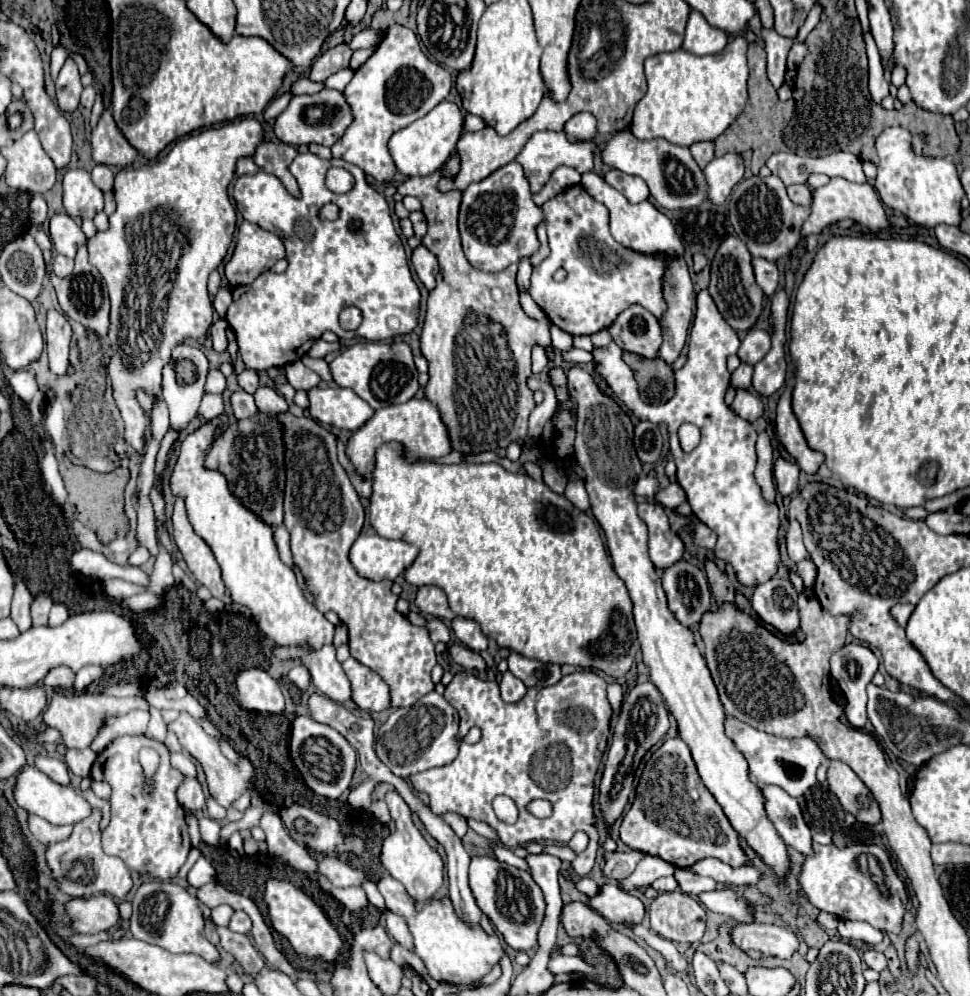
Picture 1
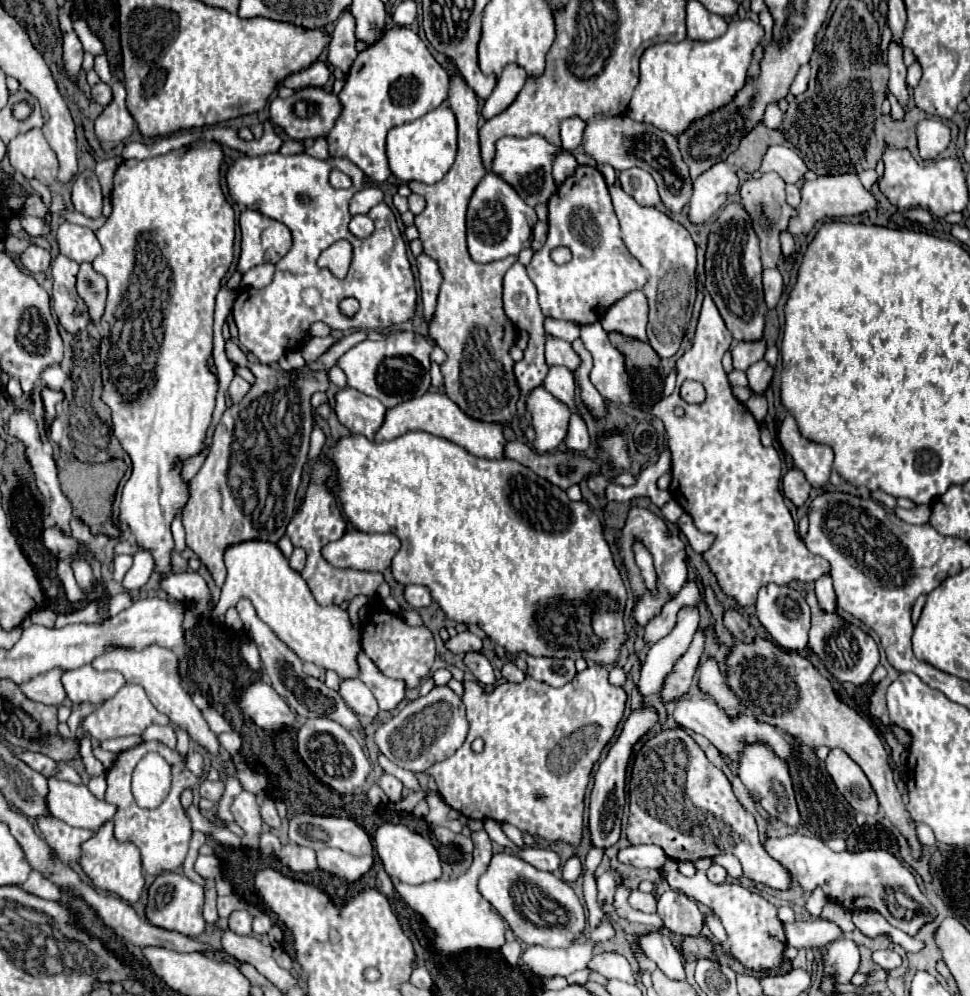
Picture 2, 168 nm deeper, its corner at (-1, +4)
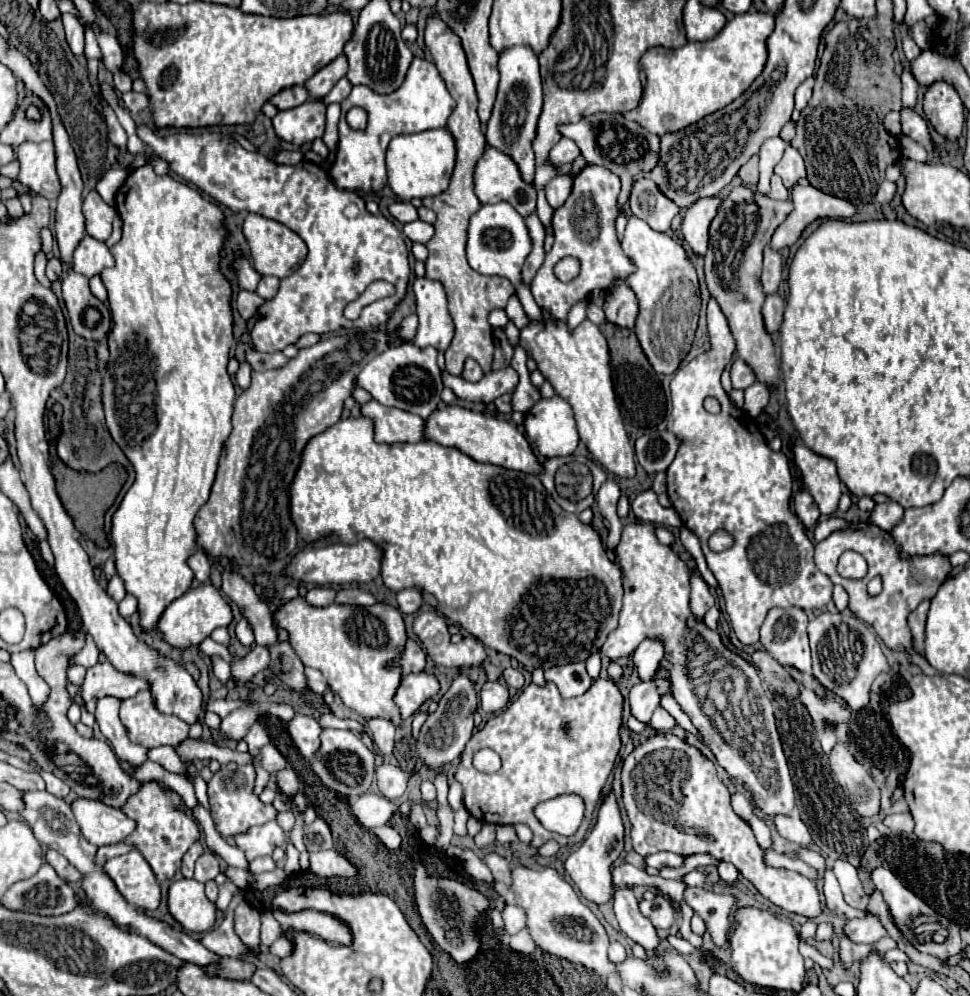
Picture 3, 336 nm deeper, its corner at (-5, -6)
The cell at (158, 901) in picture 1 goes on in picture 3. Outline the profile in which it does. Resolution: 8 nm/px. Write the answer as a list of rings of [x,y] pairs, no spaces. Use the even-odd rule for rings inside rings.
[[[178,879],[168,891],[168,909],[186,931],[210,931],[216,921],[216,905],[204,895],[204,883]]]

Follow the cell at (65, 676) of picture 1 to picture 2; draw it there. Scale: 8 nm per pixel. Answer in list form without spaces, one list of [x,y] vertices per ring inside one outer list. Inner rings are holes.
[[[84,665],[76,671],[66,671],[62,675],[66,695],[74,705],[84,701],[110,699],[124,683],[126,681],[118,671],[98,673],[96,669],[92,669],[92,665]]]

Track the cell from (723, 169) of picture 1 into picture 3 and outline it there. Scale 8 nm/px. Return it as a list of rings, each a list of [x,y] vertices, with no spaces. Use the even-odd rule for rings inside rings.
[[[704,197],[686,209],[686,215],[682,221],[682,237],[690,245],[694,255],[706,255],[708,227],[720,203],[722,201],[718,197]]]

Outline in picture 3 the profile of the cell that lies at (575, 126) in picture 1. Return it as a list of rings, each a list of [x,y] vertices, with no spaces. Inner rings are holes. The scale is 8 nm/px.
[[[562,137],[562,139],[550,149],[550,153],[548,153],[548,157],[546,157],[546,163],[548,163],[548,165],[554,165],[554,167],[562,167],[562,165],[570,165],[578,155],[580,155],[580,151],[578,151],[576,143],[574,143],[572,139]]]

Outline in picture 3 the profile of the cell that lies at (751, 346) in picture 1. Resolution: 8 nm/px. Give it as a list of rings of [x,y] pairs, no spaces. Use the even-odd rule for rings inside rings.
[[[736,359],[736,361],[732,363],[730,377],[732,377],[732,387],[734,387],[734,389],[746,389],[746,387],[750,387],[750,385],[756,381],[752,369],[750,369],[742,359]]]

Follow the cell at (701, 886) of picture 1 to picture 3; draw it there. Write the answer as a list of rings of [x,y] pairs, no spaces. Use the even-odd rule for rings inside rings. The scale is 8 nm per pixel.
[[[720,861],[718,873],[720,873],[720,879],[724,883],[734,883],[738,879],[738,869],[732,863],[726,863],[726,861]]]

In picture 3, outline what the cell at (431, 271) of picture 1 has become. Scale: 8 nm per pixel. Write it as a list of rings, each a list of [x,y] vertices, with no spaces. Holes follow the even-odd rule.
[[[422,277],[412,283],[412,291],[416,297],[416,313],[420,319],[414,345],[430,345],[438,351],[446,351],[454,337],[454,325],[446,309],[444,287],[438,281]]]

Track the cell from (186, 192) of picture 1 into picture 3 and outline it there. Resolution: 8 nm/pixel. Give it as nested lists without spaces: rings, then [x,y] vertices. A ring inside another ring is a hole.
[[[144,165],[140,169],[134,169],[128,179],[124,181],[124,185],[120,187],[118,195],[116,195],[116,209],[124,221],[122,227],[122,239],[120,243],[116,243],[110,251],[116,259],[116,265],[102,271],[102,281],[108,287],[108,301],[110,301],[110,309],[112,309],[112,331],[108,333],[108,347],[110,347],[110,363],[108,369],[104,373],[104,389],[102,389],[102,403],[104,403],[104,413],[106,413],[106,425],[108,431],[112,435],[112,439],[118,443],[118,447],[124,451],[124,455],[128,457],[128,461],[132,463],[134,471],[136,471],[136,481],[134,485],[128,489],[128,493],[124,495],[120,507],[116,509],[114,517],[112,517],[112,529],[110,529],[110,537],[114,543],[114,561],[116,561],[116,573],[118,577],[124,581],[124,589],[128,595],[134,595],[138,599],[138,617],[140,617],[140,627],[144,633],[156,633],[156,625],[158,619],[162,617],[162,611],[180,595],[184,595],[190,589],[190,583],[194,579],[192,569],[188,567],[188,557],[196,553],[198,549],[198,535],[194,529],[194,517],[198,513],[198,509],[206,503],[212,483],[214,483],[214,473],[218,467],[218,457],[222,453],[224,441],[228,439],[232,427],[230,427],[230,419],[232,419],[232,407],[234,407],[234,399],[236,399],[236,385],[232,381],[232,377],[226,371],[228,365],[228,351],[232,345],[232,309],[230,309],[230,285],[224,279],[224,275],[220,273],[220,249],[224,243],[224,215],[218,209],[218,205],[206,201],[202,197],[202,193],[198,189],[192,189],[188,183],[178,181],[172,175],[156,175],[152,165]]]

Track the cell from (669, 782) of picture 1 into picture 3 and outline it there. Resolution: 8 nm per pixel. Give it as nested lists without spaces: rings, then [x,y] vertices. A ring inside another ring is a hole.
[[[658,733],[640,743],[622,765],[622,801],[630,819],[632,847],[640,855],[672,851],[682,857],[712,853],[730,861],[774,905],[816,919],[822,913],[820,893],[808,877],[768,867],[750,825],[734,813],[728,787],[718,779],[714,763],[674,733]]]

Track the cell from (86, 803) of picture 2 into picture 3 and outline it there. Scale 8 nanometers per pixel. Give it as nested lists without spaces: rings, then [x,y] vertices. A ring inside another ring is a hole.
[[[76,799],[72,803],[72,813],[84,837],[98,847],[122,843],[134,831],[134,821],[126,817],[124,811],[98,801]]]

